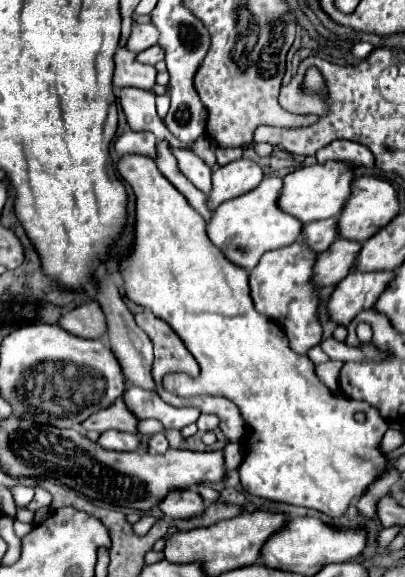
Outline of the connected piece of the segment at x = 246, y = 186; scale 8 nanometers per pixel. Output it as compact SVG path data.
M242 158L232 164L216 168L212 172L212 190L206 200L208 208L214 210L222 202L242 196L244 192L250 192L252 188L256 188L260 184L262 178L264 178L262 168L248 158Z

